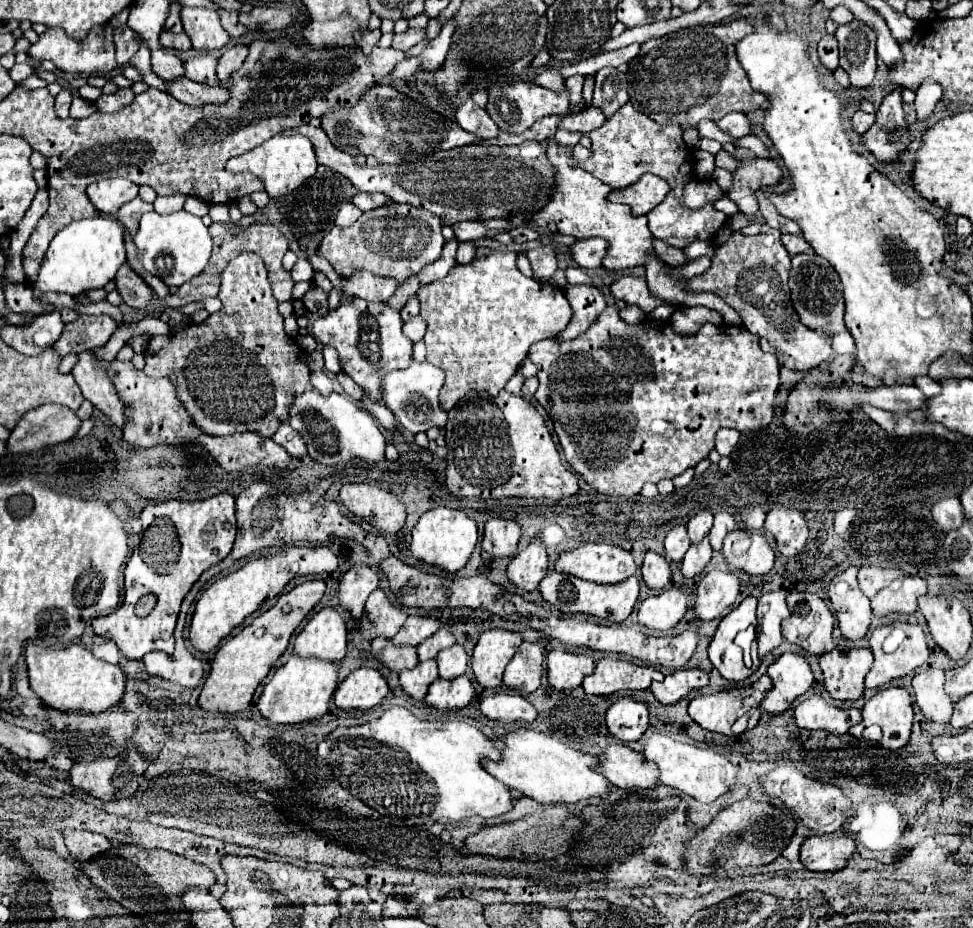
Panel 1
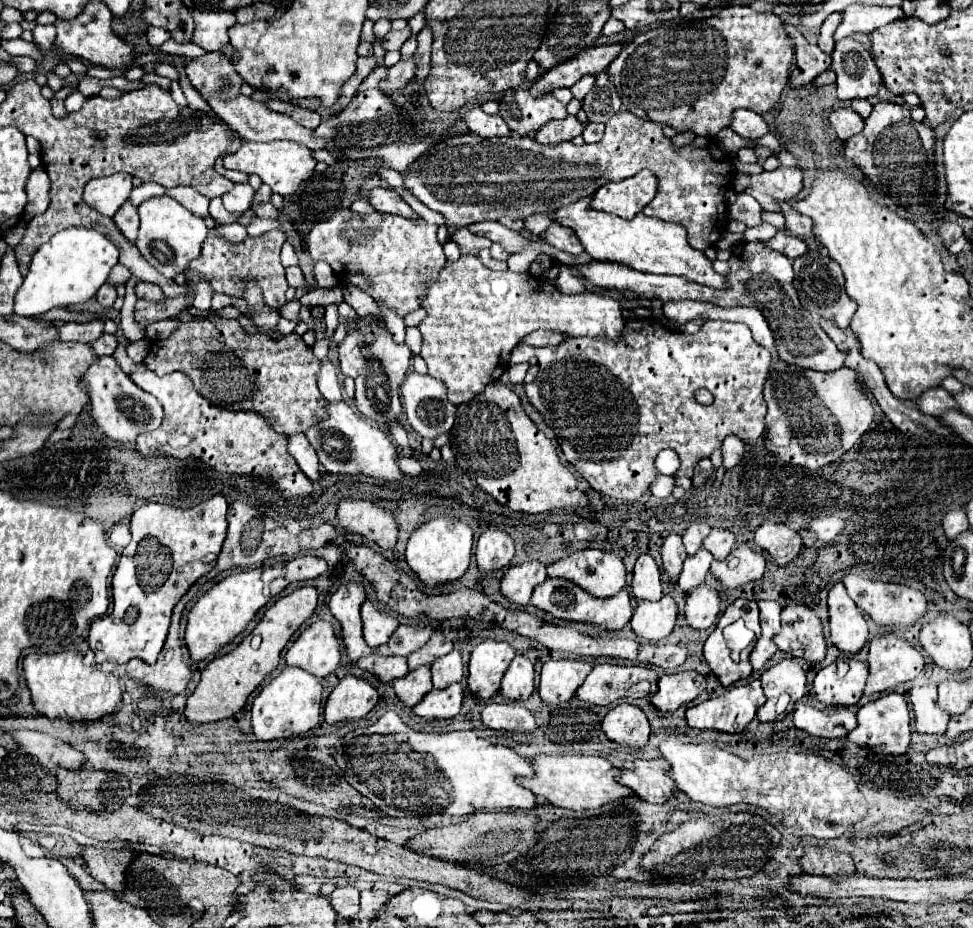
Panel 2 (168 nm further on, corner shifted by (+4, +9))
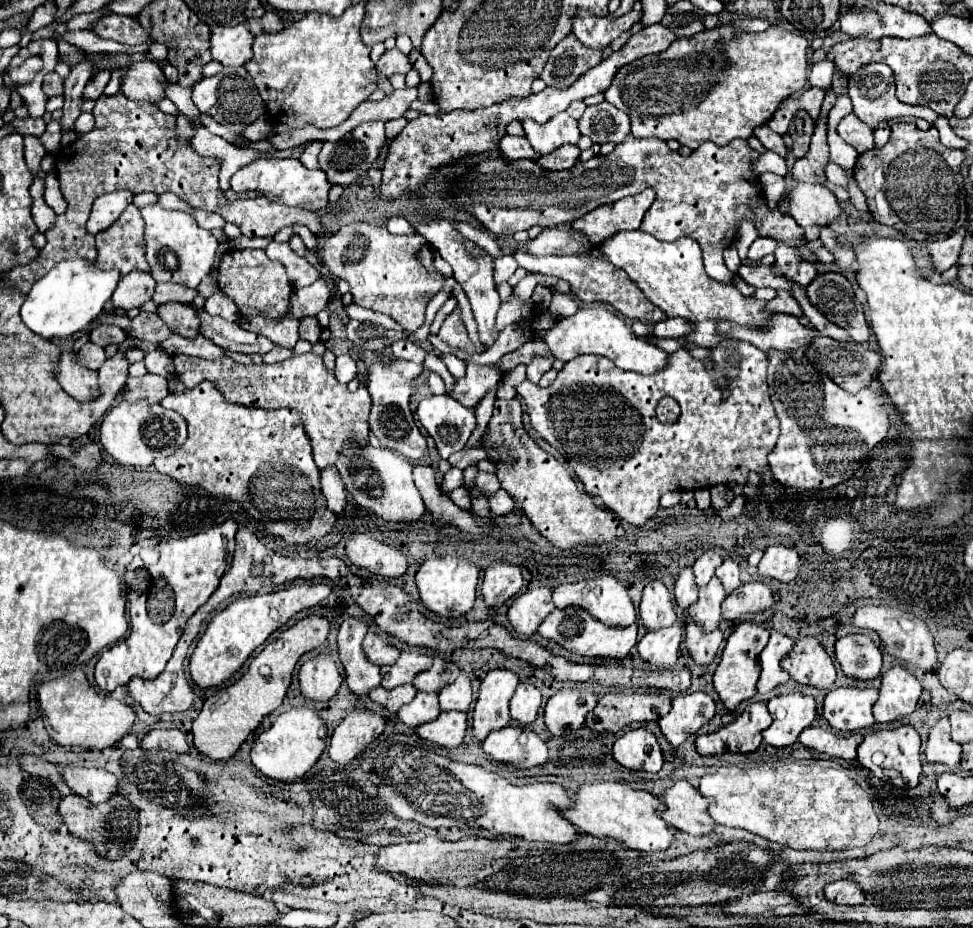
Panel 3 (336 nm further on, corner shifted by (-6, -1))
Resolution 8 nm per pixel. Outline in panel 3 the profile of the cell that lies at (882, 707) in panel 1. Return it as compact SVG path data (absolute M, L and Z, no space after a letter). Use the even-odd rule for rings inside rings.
M900 725L894 729L878 729L866 733L864 741L858 747L858 761L862 767L868 767L876 777L894 783L896 787L916 787L920 783L922 761L920 761L920 735L912 725Z

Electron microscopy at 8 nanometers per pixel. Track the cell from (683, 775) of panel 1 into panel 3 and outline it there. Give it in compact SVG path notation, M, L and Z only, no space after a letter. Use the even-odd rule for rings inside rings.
M722 765L712 775L702 775L698 791L712 797L710 817L728 827L742 827L790 849L844 851L864 847L878 831L868 793L844 771L822 765L784 767L738 767Z

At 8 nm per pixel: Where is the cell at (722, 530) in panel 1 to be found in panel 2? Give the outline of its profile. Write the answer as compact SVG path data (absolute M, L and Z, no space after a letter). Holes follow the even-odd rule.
M712 529L712 533L708 535L708 539L704 541L704 549L708 549L714 559L724 559L728 557L728 553L732 553L732 547L734 547L736 539L730 531L726 529Z

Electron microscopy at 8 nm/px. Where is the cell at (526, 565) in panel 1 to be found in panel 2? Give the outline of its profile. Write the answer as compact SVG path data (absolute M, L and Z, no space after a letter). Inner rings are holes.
M530 561L524 565L508 567L504 571L502 583L500 583L500 593L518 607L526 607L530 603L532 591L536 585L546 581L546 567L538 561Z

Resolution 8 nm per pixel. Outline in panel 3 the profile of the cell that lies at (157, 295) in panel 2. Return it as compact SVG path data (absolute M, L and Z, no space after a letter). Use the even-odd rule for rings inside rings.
M164 303L158 305L158 315L164 323L182 337L196 337L198 335L198 315L192 305L182 303Z

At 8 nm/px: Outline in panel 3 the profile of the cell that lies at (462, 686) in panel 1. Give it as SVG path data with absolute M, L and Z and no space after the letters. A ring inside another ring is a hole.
M442 711L438 719L428 721L416 729L422 739L444 747L458 747L466 733L466 713L464 711Z

